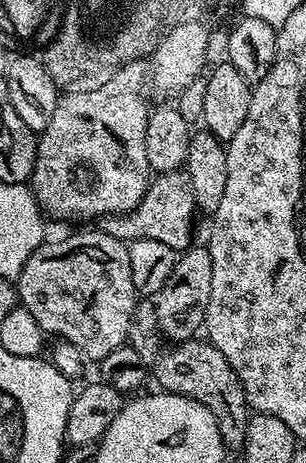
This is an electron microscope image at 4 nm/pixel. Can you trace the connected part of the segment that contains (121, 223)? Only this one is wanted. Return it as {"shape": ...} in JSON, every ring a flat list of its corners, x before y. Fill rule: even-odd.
{"shape":[[162,174,147,187,144,198,136,210,124,216,107,216,101,221,101,231,107,232,112,238,129,242,131,240,155,240,164,242,164,246,173,248,181,254,191,247,194,239,194,214,196,207,193,190,189,183,177,180,174,174]]}

